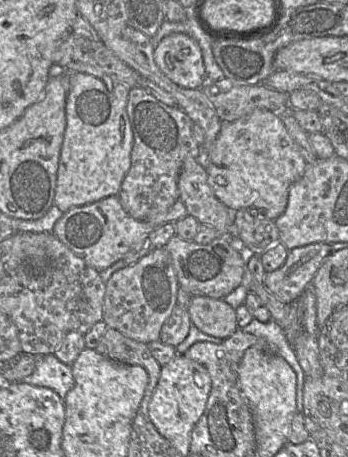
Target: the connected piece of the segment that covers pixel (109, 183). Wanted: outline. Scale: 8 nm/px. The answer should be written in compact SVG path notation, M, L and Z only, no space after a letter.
M80 72L70 74L69 90L67 93L65 106L66 129L64 133L63 144L61 147L53 202L53 204L56 205L63 213L67 212L71 208L92 204L110 196L118 196L121 189L121 184L131 167L131 151L134 142L134 134L127 114L127 102L130 90L131 88L129 88L126 84L122 82L113 82L113 89L109 90L104 81L93 75Z

